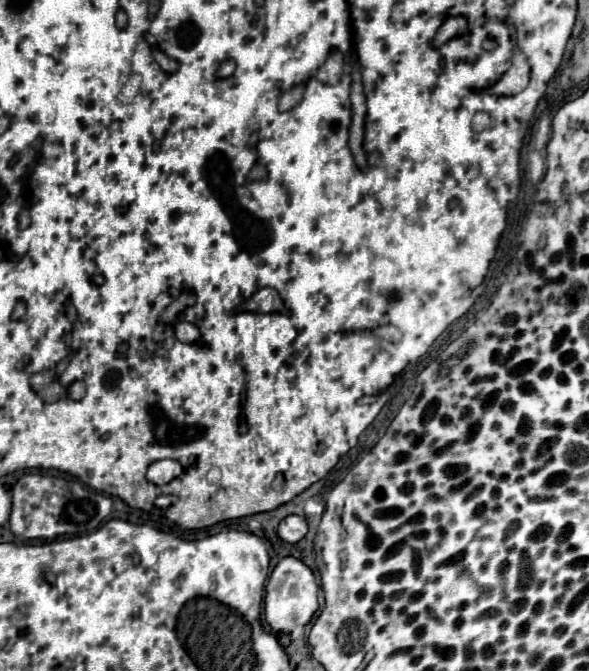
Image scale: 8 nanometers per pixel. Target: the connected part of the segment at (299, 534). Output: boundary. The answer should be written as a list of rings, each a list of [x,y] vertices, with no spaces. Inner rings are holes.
[[[296,514],[286,516],[286,518],[280,522],[280,526],[278,526],[278,536],[280,536],[284,542],[288,542],[288,544],[300,542],[300,540],[306,536],[306,532],[308,532],[308,522],[306,522],[306,518],[304,518],[304,516],[296,516]]]

